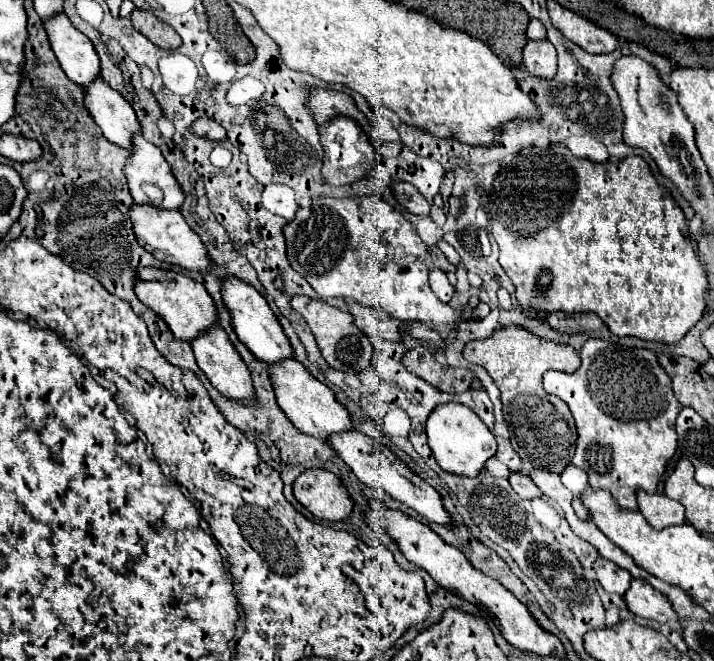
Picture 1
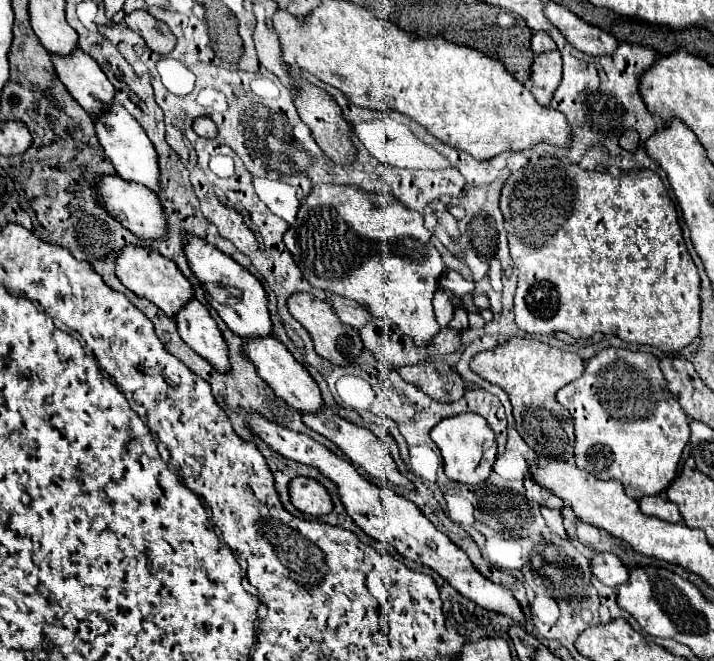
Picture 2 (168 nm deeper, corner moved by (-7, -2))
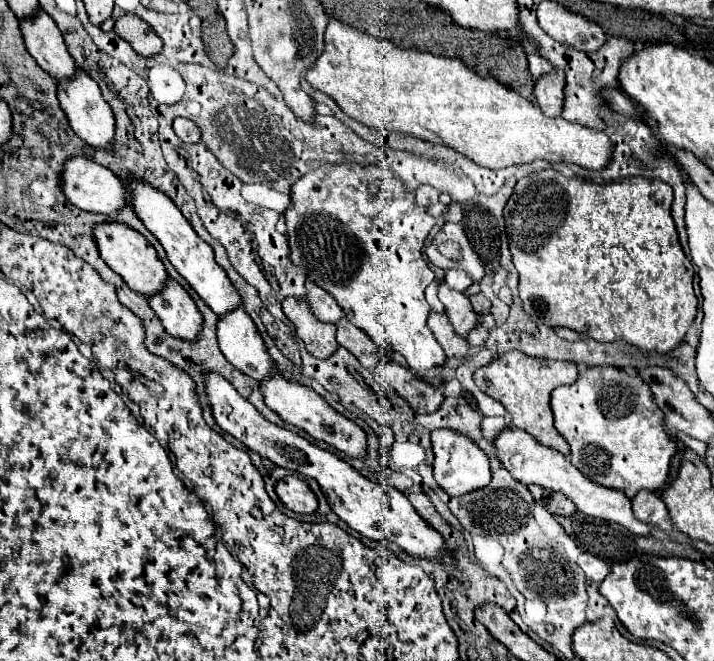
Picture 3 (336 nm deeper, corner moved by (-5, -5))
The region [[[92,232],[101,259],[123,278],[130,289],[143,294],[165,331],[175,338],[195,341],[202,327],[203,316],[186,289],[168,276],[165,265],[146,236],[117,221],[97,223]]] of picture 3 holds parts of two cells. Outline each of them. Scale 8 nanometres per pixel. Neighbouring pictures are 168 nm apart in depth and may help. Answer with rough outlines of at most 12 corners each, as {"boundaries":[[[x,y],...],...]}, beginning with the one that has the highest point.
{"boundaries":[[[117,221],[92,232],[99,256],[144,298],[168,272],[146,236]],[[168,276],[146,300],[167,333],[195,341],[203,316]]]}

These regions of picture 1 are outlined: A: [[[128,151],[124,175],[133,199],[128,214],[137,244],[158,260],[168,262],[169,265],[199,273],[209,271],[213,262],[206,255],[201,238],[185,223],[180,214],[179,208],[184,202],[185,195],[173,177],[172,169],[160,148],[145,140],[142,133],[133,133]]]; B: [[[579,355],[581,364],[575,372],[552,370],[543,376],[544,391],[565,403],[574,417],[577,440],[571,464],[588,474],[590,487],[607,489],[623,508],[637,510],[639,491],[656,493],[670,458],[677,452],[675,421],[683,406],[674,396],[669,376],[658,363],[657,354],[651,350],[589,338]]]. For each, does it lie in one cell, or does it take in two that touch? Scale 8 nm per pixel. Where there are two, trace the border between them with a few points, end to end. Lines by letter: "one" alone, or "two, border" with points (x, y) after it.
A: two, border (133, 201), (136, 200), (140, 203), (178, 210)
B: one

